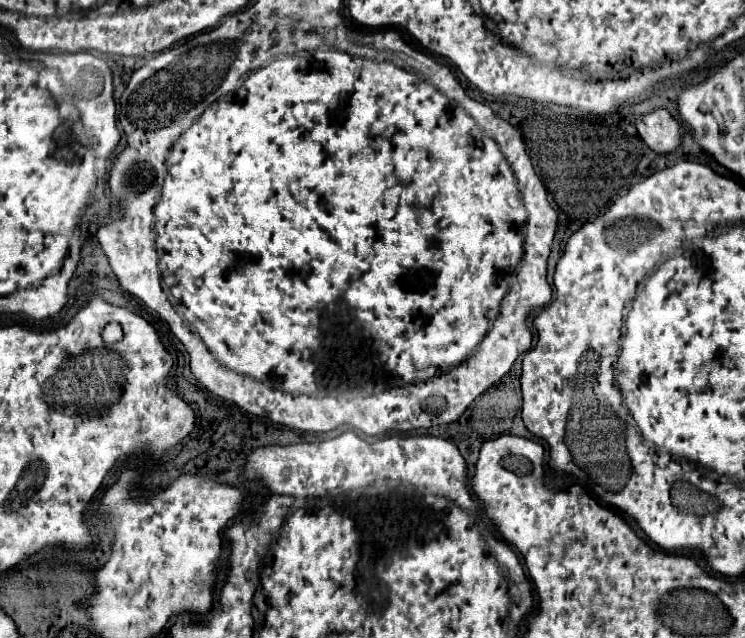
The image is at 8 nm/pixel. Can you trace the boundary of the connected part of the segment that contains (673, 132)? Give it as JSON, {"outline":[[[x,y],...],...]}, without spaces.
{"outline":[[[653,110],[651,114],[639,116],[635,122],[639,136],[657,154],[671,154],[681,146],[683,130],[679,122],[667,110]]]}

